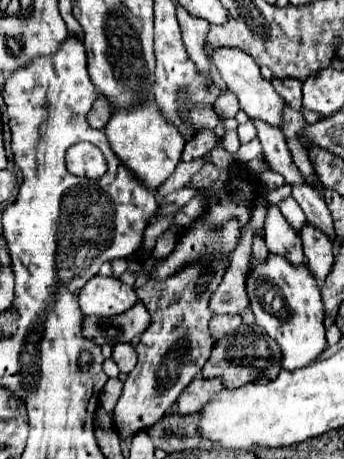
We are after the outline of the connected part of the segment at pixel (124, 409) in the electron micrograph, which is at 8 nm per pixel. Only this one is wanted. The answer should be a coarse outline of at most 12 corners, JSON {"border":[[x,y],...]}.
{"border":[[226,257],[136,289],[152,323],[112,415],[122,439],[160,421],[214,345]]}

